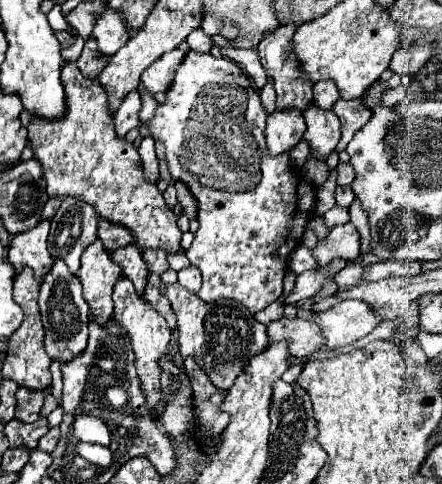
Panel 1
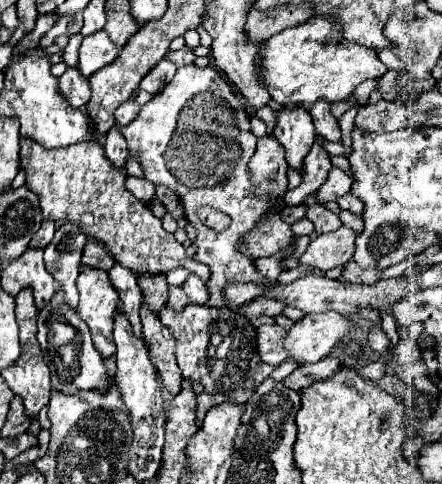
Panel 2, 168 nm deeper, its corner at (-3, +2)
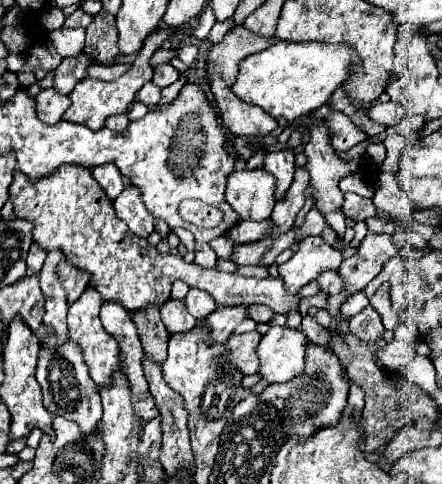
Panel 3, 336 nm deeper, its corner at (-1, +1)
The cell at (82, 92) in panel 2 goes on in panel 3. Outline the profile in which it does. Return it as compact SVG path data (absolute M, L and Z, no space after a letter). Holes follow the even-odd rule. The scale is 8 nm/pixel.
M45 89L35 97L37 117L47 125L55 125L61 119L61 115L67 111L67 105L69 105L67 95L53 93L53 89Z

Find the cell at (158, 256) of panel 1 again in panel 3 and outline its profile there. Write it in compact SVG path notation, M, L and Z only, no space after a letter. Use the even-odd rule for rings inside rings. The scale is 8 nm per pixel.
M149 307L133 313L133 323L137 327L143 351L149 357L155 357L157 365L163 365L163 361L167 359L169 333L165 331L165 325L159 317L159 307Z

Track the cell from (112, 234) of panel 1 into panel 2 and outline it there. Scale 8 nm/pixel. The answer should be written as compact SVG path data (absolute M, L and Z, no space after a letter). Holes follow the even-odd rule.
M89 238L87 244L85 244L85 252L83 252L81 264L87 264L87 266L93 266L93 268L101 268L101 270L109 272L109 268L113 268L115 260L113 260L113 254L109 252L109 248L105 248L105 244L101 244L99 240Z

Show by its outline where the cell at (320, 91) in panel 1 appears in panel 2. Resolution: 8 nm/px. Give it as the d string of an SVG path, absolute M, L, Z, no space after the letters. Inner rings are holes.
M317 100L309 112L313 116L315 132L319 136L323 136L329 142L341 140L341 130L339 130L337 118L331 114L331 104L327 100Z

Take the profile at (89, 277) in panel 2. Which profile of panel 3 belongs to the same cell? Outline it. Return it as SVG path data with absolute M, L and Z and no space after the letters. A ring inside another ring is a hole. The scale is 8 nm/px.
M87 289L87 293L83 293L83 297L79 297L79 301L75 301L75 305L69 307L69 315L67 315L67 323L69 323L69 337L71 341L75 341L81 351L83 351L83 361L89 367L89 375L97 385L97 391L105 389L111 385L113 373L117 373L121 367L121 359L119 359L119 349L115 349L115 341L111 341L111 337L107 337L107 331L101 325L99 319L99 309L101 309L101 297L99 293L95 293L95 289Z

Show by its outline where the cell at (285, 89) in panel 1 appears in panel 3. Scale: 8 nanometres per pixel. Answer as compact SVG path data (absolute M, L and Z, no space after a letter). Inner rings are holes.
M285 149L285 151L275 151L275 153L267 153L261 169L265 169L267 173L271 173L277 181L275 181L275 199L285 199L287 189L293 181L293 173L295 173L295 153L293 149Z

